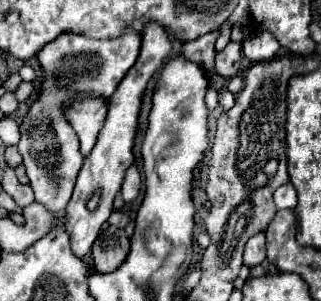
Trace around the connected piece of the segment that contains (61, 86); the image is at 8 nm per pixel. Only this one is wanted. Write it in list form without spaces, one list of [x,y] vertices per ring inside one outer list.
[[[128,30],[122,38],[116,40],[94,40],[62,34],[58,42],[50,42],[50,46],[44,46],[42,54],[38,54],[46,80],[42,82],[38,100],[22,120],[22,138],[18,148],[24,156],[26,174],[30,178],[36,200],[44,202],[44,206],[56,214],[62,214],[66,202],[70,200],[84,162],[84,156],[78,148],[78,136],[66,122],[62,110],[82,94],[102,94],[104,98],[110,98],[126,72],[136,64],[140,46],[142,36],[134,34],[134,30]]]

